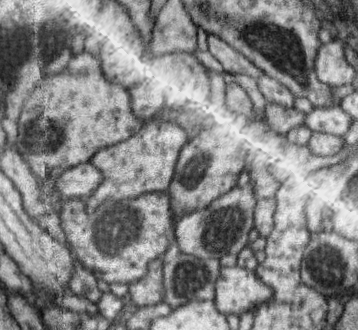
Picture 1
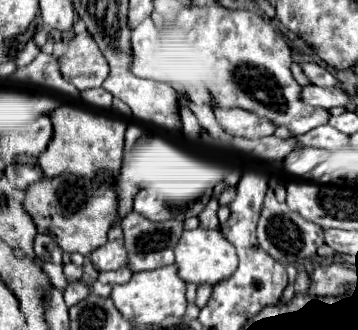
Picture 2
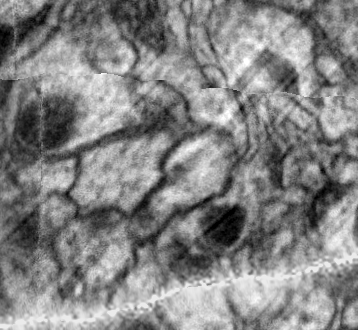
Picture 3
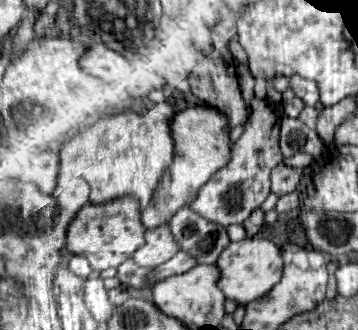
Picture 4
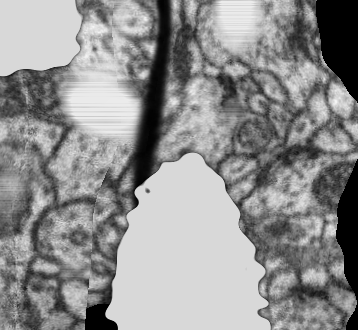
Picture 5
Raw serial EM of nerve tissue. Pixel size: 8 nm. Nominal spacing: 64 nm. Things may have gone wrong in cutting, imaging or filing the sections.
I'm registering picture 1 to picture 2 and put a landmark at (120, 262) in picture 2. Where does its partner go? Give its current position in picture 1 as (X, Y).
(164, 293)

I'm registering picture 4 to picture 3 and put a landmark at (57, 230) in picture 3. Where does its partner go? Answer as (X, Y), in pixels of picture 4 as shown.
(68, 213)

